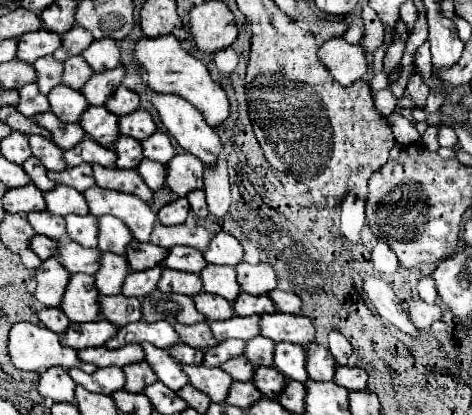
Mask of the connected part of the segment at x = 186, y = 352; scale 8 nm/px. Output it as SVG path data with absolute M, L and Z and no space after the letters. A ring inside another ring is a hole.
M182 342L170 346L168 352L170 352L170 356L174 356L174 360L180 362L180 364L200 364L200 362L202 362L202 354L204 354L202 350L194 350L194 348L190 348L190 346L182 344Z

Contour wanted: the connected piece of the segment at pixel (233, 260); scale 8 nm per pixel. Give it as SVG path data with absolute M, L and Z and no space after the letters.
M218 232L210 240L208 250L204 252L204 258L210 264L228 264L228 266L240 264L242 262L242 256L244 256L242 244L234 236L230 236L226 232Z

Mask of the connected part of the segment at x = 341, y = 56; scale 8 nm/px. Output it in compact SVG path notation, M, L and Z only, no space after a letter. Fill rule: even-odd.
M330 38L324 42L318 50L318 60L322 60L332 78L342 86L350 86L368 70L362 46L348 44L344 38Z

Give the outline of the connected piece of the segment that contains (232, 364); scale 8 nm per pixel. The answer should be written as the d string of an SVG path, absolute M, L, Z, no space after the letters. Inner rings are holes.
M236 356L234 360L228 360L226 364L222 364L220 368L228 372L232 380L240 380L240 382L250 382L254 376L254 366L244 356Z

